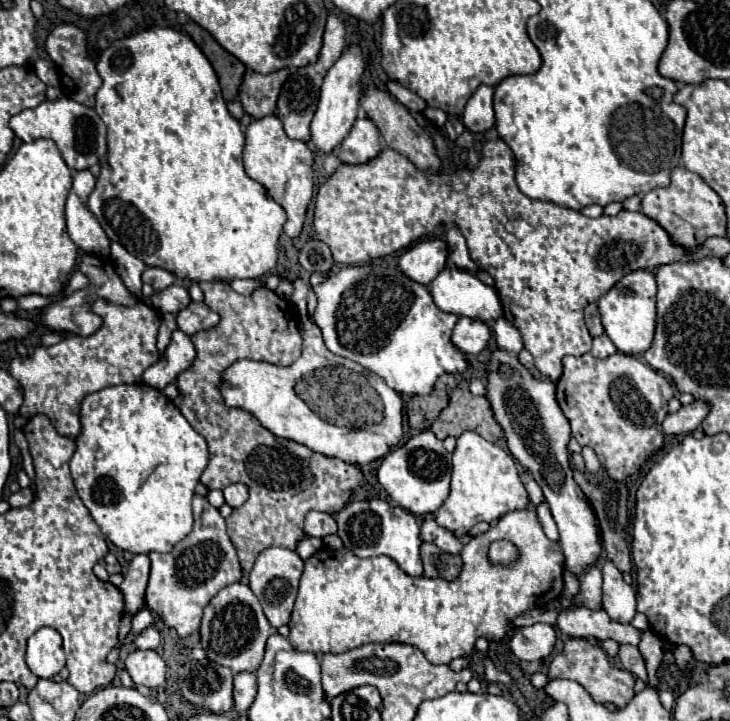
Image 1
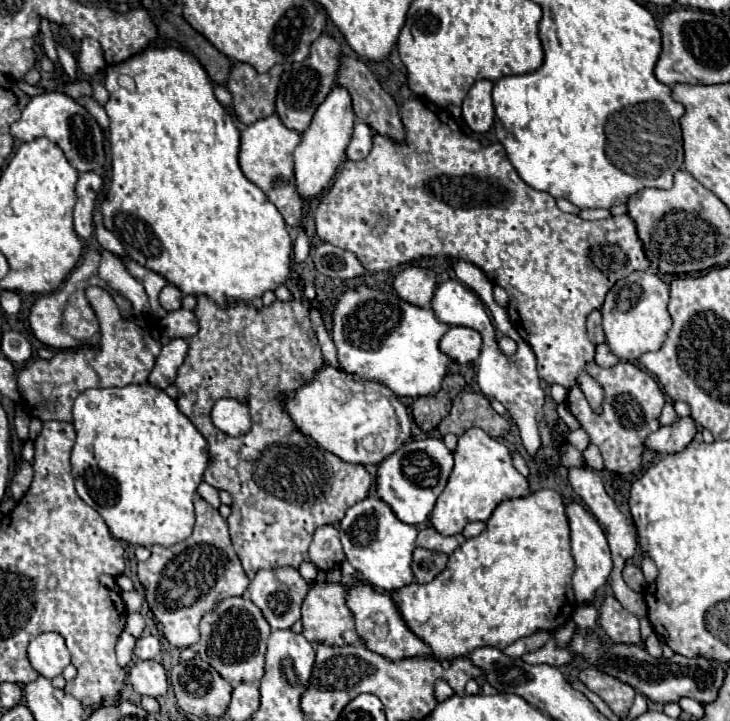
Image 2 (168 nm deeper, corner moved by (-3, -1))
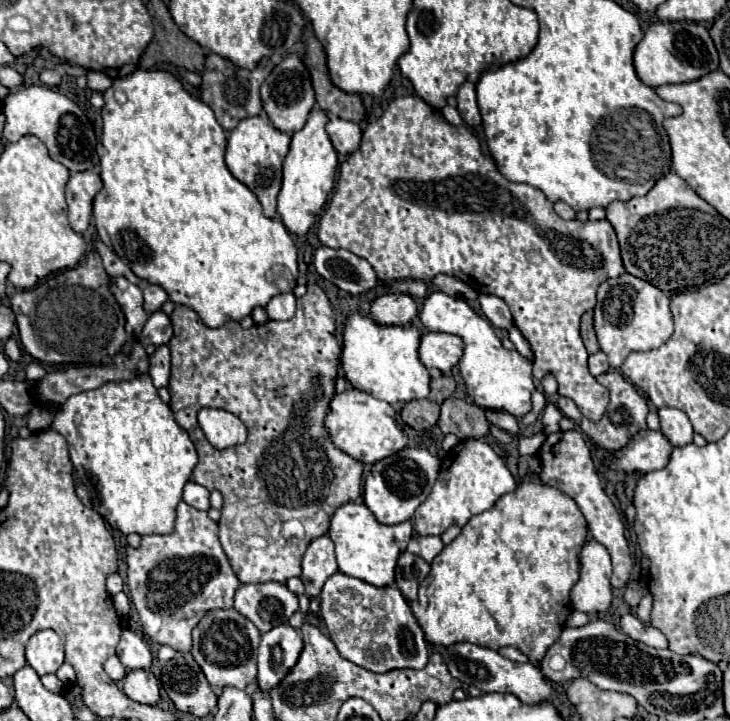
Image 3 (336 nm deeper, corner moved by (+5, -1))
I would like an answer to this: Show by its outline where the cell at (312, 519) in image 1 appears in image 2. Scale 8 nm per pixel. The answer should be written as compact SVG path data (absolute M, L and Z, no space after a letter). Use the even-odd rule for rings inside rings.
M321 526L313 534L313 542L309 548L309 558L317 570L327 568L333 570L345 560L341 542L339 542L339 532L335 526Z

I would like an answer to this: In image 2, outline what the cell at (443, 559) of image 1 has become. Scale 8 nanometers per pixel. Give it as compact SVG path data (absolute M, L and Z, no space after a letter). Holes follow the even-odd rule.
M415 548L413 562L411 562L415 580L419 584L431 582L447 566L447 560L449 560L447 554L433 552L433 550L427 550L427 548Z

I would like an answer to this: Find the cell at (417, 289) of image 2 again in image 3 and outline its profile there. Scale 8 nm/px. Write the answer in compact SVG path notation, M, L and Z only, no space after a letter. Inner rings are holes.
M383 294L371 304L371 314L379 324L409 324L417 316L417 304L411 294Z

